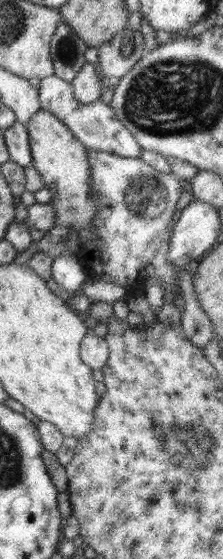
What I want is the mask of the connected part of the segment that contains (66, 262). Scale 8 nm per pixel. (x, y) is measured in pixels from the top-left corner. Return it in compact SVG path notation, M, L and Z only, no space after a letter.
M66 252L54 258L52 262L52 278L66 290L66 292L81 293L88 274L80 264L80 257Z

